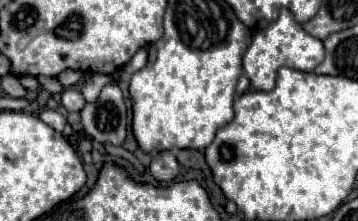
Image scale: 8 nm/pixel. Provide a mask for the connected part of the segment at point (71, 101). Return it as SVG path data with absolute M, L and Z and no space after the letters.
M69 87L61 93L61 105L67 109L67 111L81 111L83 105L85 105L85 99L81 95L81 91L77 87Z

